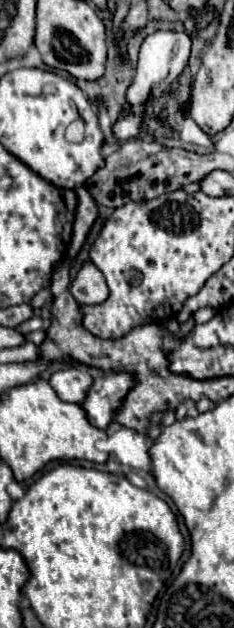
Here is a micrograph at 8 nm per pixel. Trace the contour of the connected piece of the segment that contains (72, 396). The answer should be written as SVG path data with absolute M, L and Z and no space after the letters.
M67 368L67 370L55 372L49 384L59 394L61 400L79 404L79 402L85 402L93 386L93 376L85 368Z

